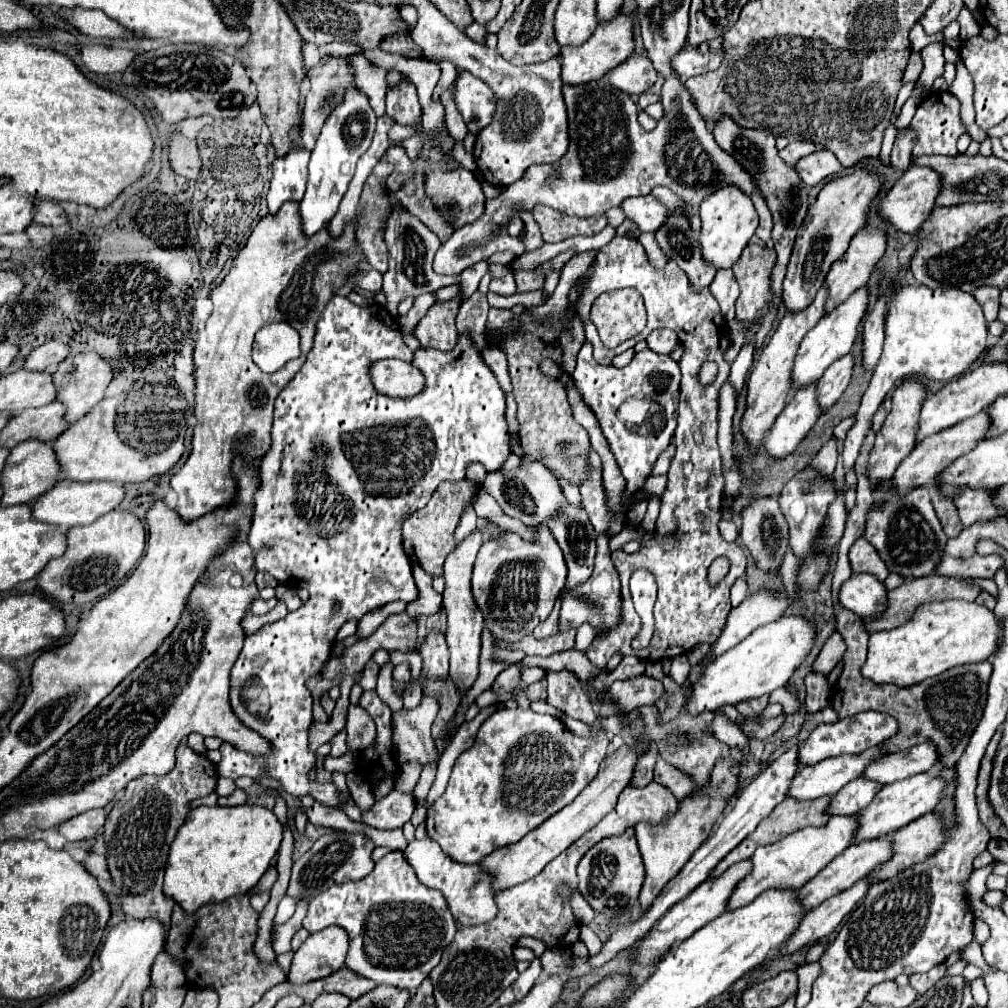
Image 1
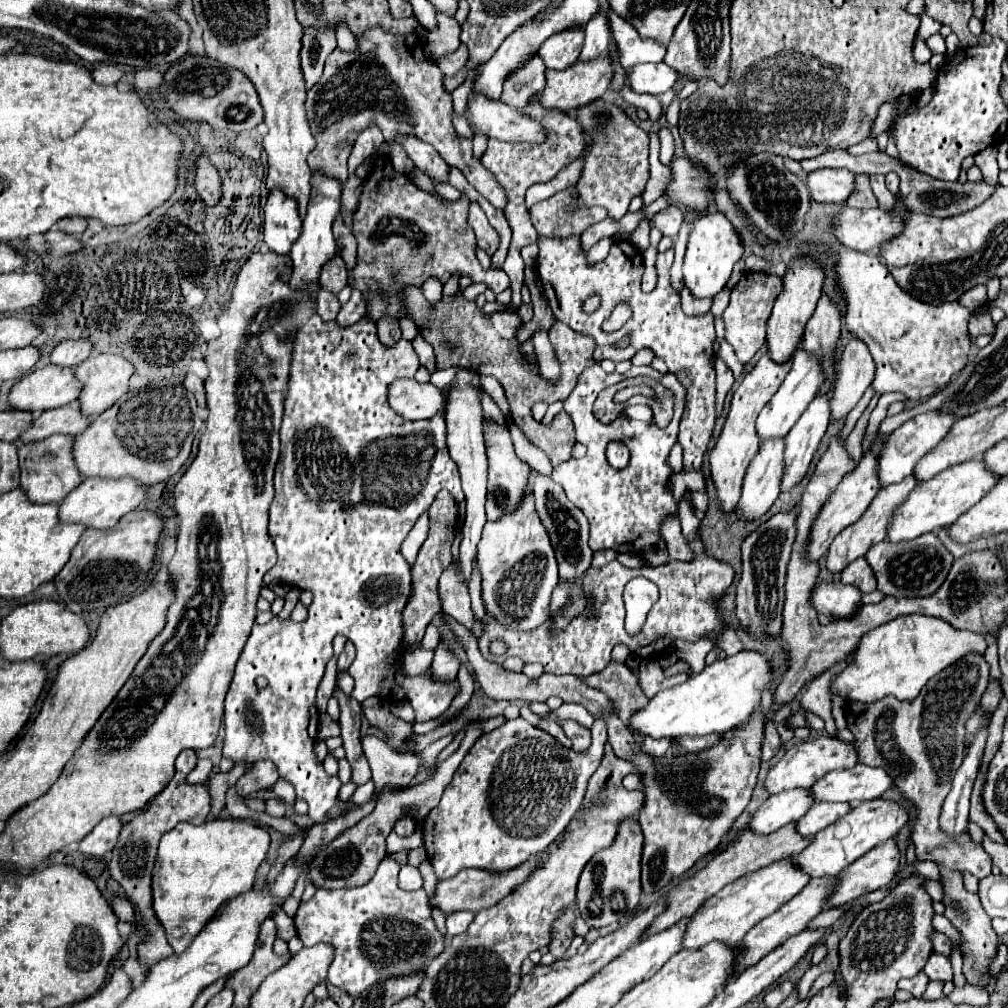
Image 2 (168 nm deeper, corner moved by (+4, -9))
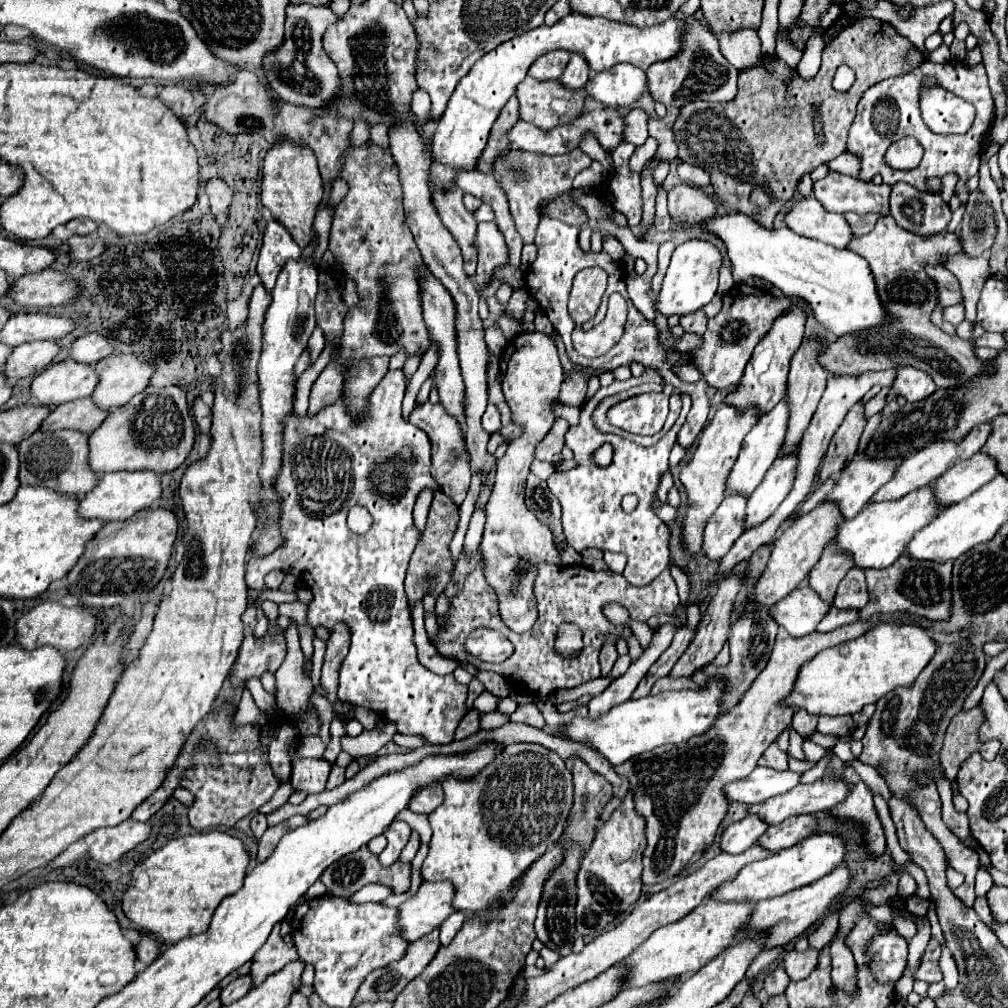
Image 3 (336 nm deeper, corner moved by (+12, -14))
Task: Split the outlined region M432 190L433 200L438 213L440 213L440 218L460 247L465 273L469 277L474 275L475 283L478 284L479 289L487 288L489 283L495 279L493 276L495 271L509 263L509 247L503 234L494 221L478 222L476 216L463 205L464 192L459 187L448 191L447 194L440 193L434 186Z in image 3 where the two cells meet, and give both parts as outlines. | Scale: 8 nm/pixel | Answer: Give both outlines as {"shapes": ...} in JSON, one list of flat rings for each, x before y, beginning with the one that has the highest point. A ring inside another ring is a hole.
{"shapes":[[[434,186,432,190,433,200,438,213,440,213,440,218,460,247,465,273,472,277,476,274,478,263,478,250,476,247,478,220,463,205,464,192,459,187,448,191,447,194,440,193]],[[494,221,478,222,476,247,478,263,474,280,479,289,484,289,495,279,495,271,509,263,509,247]]]}

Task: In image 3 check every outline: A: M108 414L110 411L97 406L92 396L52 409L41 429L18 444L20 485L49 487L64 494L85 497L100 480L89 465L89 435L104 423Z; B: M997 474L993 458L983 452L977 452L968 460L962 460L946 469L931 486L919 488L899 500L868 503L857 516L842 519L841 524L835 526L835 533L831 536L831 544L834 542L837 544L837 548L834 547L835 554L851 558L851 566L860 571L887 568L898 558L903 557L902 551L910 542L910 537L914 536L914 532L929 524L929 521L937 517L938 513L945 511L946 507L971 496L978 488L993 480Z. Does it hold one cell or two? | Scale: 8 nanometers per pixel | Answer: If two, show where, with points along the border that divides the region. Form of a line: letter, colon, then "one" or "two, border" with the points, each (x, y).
A: two, border (40, 430), (53, 431), (70, 428), (86, 431), (89, 434)
B: two, border (931, 486), (930, 493), (933, 496), (934, 503), (939, 507), (945, 507)

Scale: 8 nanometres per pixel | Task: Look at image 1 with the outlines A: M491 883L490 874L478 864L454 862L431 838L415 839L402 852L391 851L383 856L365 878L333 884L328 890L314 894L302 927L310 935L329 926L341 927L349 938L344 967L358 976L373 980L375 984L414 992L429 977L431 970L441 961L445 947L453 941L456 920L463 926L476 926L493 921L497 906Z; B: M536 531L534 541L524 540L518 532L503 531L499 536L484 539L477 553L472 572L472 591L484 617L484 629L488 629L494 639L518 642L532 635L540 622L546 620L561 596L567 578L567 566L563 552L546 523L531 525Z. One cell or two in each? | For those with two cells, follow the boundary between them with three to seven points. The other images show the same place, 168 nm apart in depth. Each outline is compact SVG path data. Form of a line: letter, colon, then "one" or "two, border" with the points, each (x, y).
A: two, border (402, 852), (416, 877), (424, 885), (440, 891), (455, 920)
B: one

